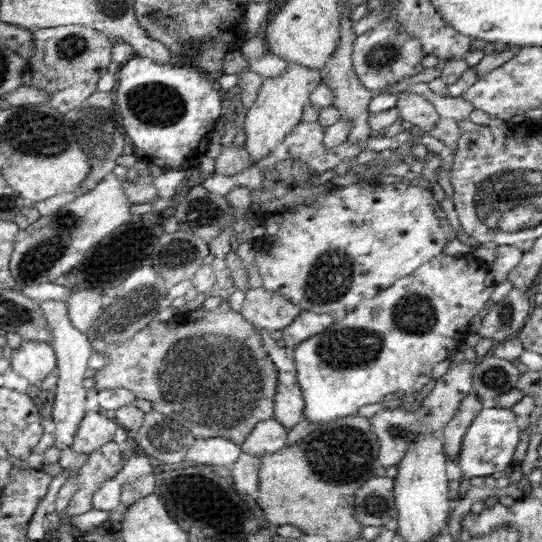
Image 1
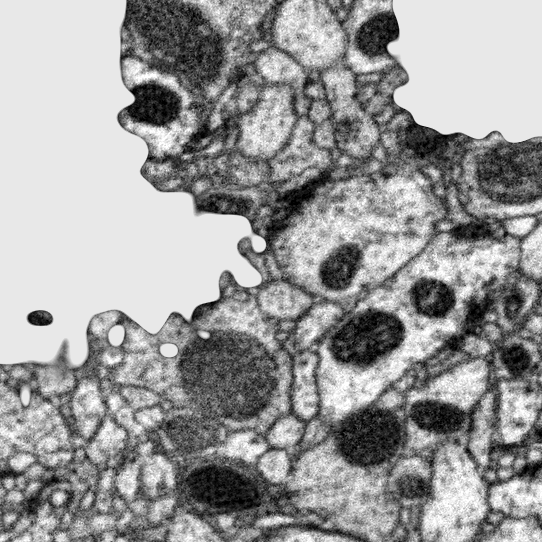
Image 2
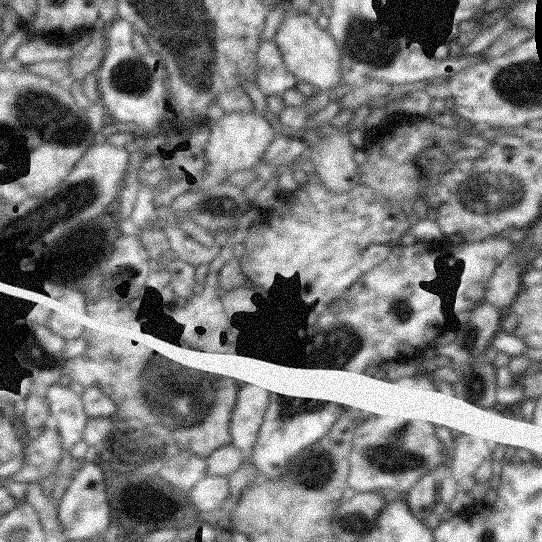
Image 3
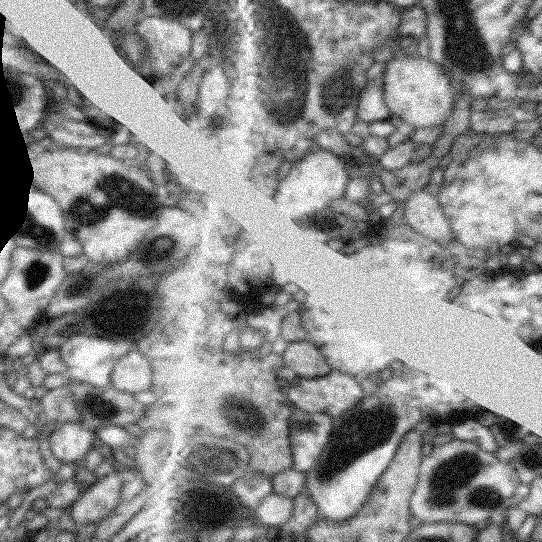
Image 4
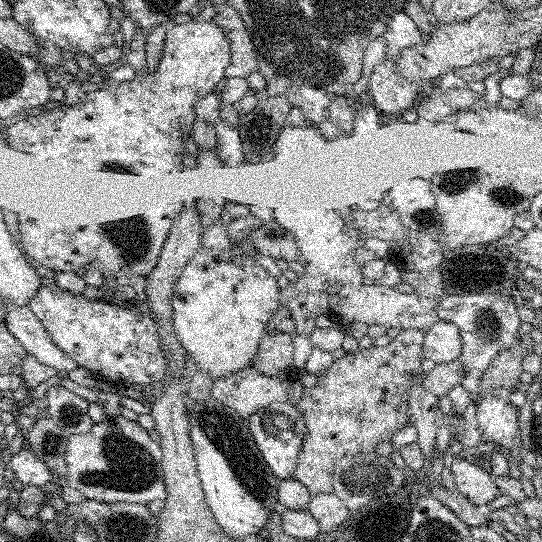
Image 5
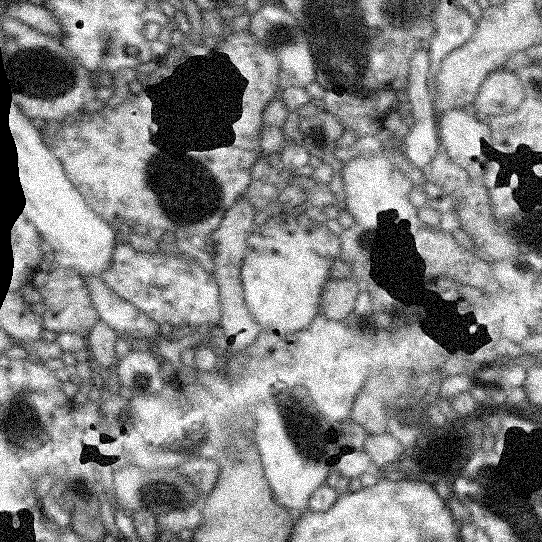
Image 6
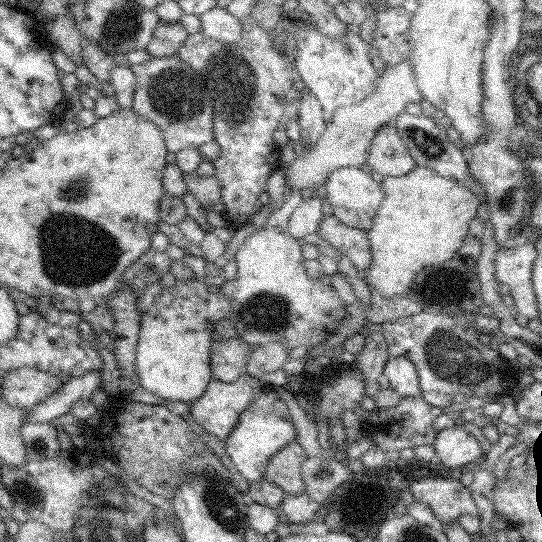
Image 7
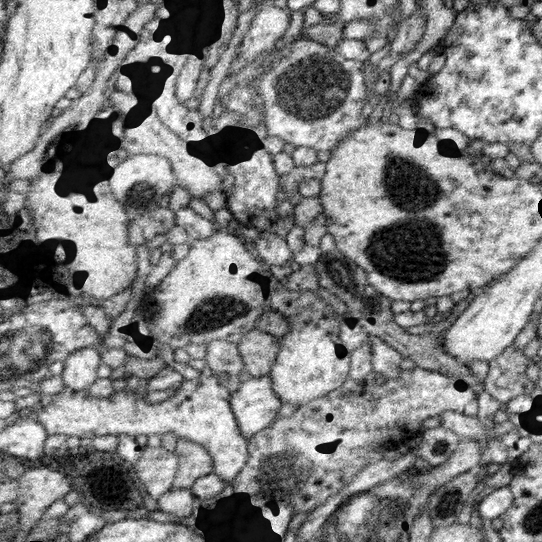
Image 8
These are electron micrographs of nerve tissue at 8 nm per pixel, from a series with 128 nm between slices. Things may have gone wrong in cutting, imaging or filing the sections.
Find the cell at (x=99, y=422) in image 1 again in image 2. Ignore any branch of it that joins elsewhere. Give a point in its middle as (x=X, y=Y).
(x=112, y=439)

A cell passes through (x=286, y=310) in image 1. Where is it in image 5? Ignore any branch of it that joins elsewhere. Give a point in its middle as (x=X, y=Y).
(x=273, y=355)

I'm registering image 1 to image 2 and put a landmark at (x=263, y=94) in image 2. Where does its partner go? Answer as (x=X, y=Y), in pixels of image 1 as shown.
(x=264, y=104)

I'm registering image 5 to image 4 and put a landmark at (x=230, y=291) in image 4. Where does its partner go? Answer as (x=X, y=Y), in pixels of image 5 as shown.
(x=351, y=280)

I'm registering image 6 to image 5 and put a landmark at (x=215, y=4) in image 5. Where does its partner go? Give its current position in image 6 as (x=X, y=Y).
(x=271, y=12)

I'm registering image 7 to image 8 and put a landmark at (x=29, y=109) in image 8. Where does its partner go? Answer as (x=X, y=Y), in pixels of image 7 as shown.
(x=461, y=125)

